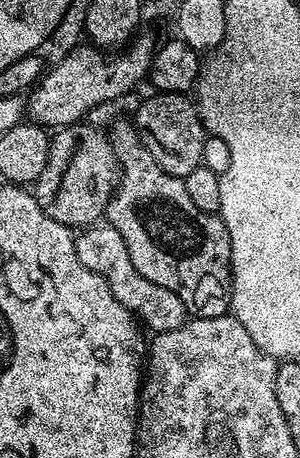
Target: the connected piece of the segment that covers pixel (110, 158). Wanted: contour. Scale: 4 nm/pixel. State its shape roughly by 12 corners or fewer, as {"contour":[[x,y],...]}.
{"contour":[[57,133],[34,192],[71,230],[97,225],[120,183],[107,133]]}

